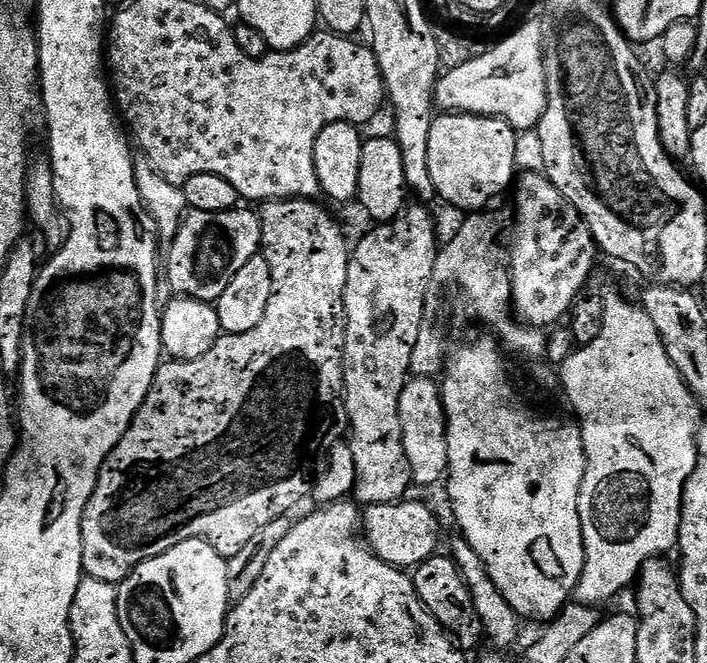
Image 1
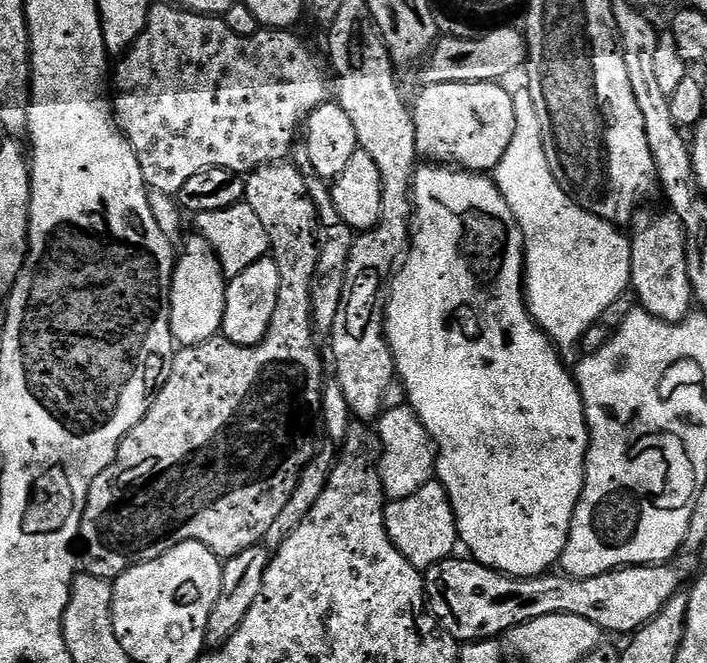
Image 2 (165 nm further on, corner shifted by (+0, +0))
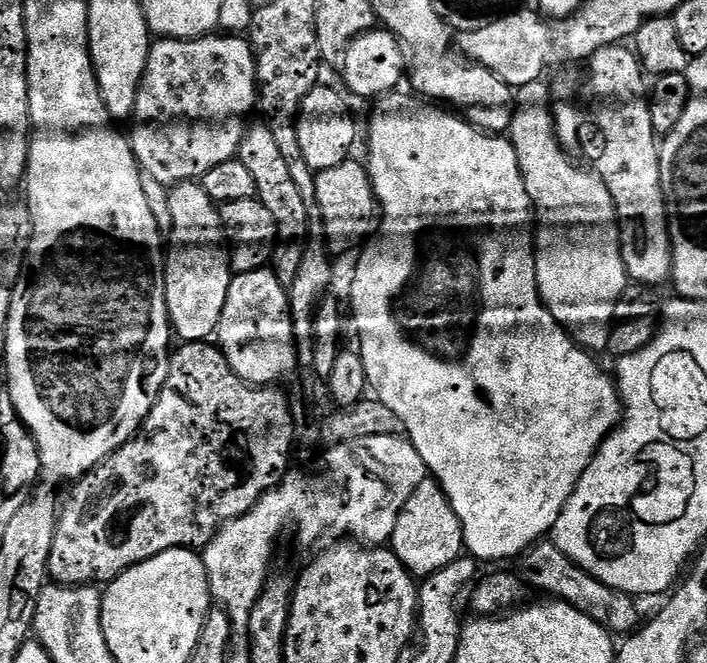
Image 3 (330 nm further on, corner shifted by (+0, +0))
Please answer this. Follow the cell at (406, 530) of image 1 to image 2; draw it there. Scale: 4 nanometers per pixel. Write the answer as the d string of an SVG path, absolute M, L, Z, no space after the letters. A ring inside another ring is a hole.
M439 482L422 486L422 490L405 500L391 501L385 507L384 521L394 546L415 568L433 568L440 560L449 559L455 553L452 551L458 548L456 515L447 490Z

